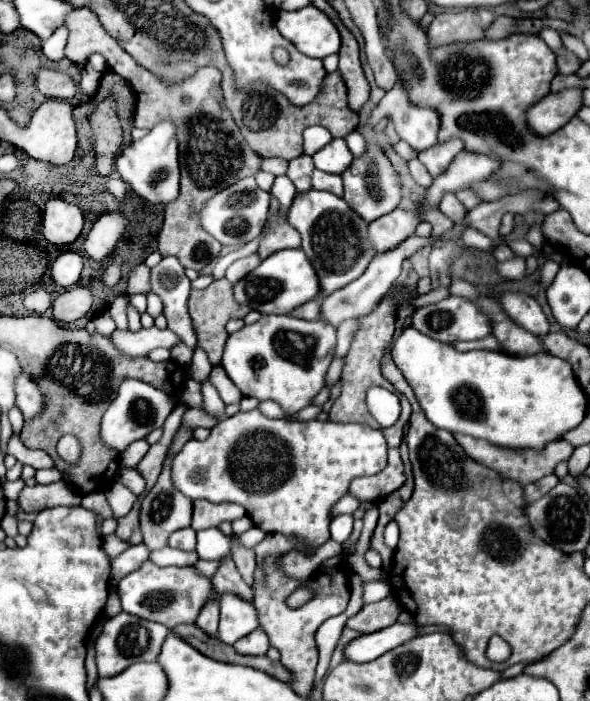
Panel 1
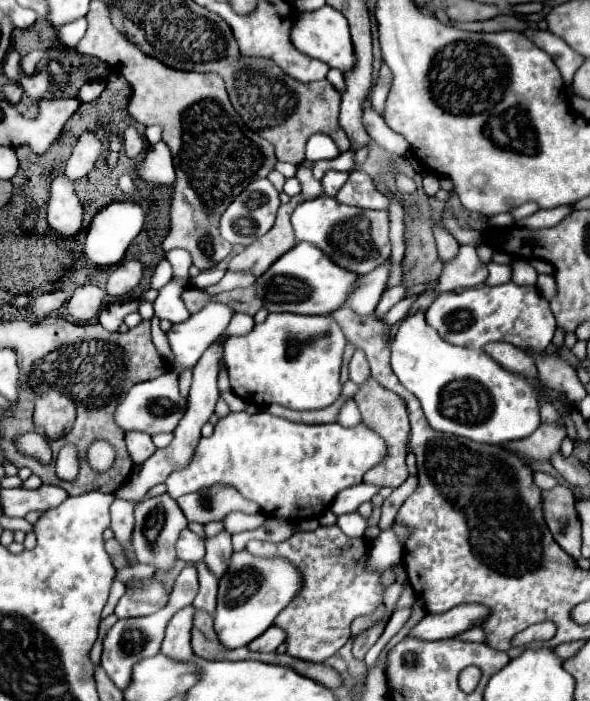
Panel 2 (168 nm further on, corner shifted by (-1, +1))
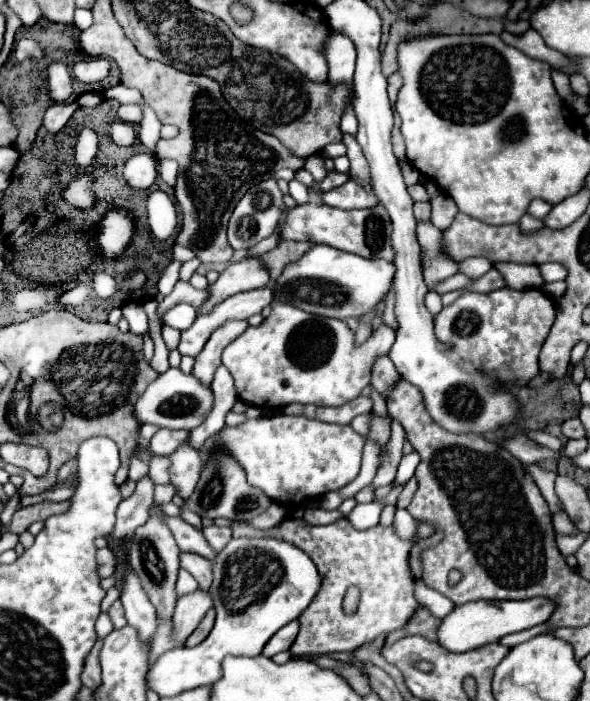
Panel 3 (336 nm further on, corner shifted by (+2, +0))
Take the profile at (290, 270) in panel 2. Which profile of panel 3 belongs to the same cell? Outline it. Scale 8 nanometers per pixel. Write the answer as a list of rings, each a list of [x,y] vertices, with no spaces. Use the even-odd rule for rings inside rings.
[[[317,244],[301,260],[289,264],[279,280],[271,282],[271,286],[279,302],[293,304],[309,314],[347,320],[367,314],[387,296],[393,272],[393,262],[369,260],[357,254],[341,252],[333,246]]]

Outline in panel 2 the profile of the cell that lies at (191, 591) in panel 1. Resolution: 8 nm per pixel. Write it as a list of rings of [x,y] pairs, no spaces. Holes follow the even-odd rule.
[[[158,577],[140,579],[140,581],[134,581],[134,587],[126,589],[126,593],[118,601],[114,613],[120,619],[152,615],[158,609],[166,607],[168,599],[170,599],[170,593],[166,591],[164,583]]]

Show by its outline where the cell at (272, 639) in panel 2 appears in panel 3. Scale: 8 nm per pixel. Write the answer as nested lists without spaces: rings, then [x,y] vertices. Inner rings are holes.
[[[293,620],[293,622],[289,622],[285,628],[281,628],[271,640],[269,640],[269,644],[263,648],[263,656],[275,656],[277,652],[283,652],[283,650],[289,650],[291,648],[291,644],[293,644],[293,640],[295,640],[295,636],[297,636],[297,632],[299,632],[299,620]]]

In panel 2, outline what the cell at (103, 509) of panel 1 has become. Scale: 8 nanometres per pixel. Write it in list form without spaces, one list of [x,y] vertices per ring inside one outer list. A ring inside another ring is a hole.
[[[116,499],[116,501],[112,503],[112,507],[110,507],[110,515],[112,515],[110,527],[112,527],[114,535],[116,535],[116,539],[124,545],[124,549],[126,549],[132,565],[138,563],[136,557],[134,557],[132,543],[130,543],[130,539],[132,539],[132,529],[134,529],[134,515],[132,515],[132,513],[134,513],[134,507],[136,507],[136,503],[122,501],[122,499]]]

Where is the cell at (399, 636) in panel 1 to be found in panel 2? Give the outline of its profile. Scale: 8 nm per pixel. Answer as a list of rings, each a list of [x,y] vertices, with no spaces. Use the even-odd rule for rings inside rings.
[[[476,603],[458,605],[458,607],[454,607],[446,613],[438,613],[438,615],[428,613],[418,625],[414,625],[408,631],[408,637],[426,639],[426,641],[450,639],[470,627],[480,625],[480,621],[486,617],[486,613],[488,613],[486,607],[480,607]]]

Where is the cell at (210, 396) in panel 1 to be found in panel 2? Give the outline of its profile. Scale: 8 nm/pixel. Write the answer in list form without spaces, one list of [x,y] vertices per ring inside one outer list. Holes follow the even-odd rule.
[[[184,249],[168,251],[166,253],[166,259],[170,261],[172,271],[174,271],[174,277],[172,279],[188,279],[188,269],[192,265],[192,259],[190,259],[190,255]]]

